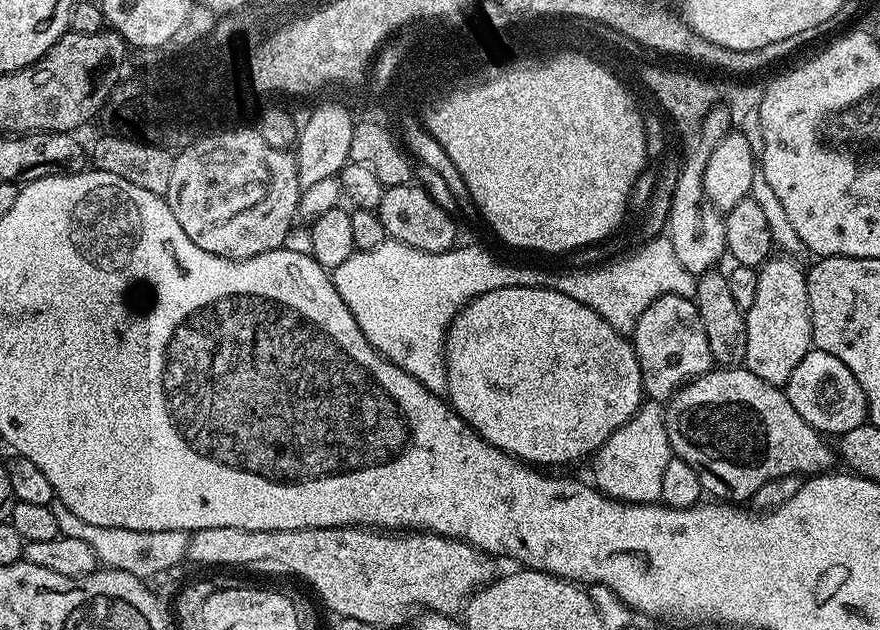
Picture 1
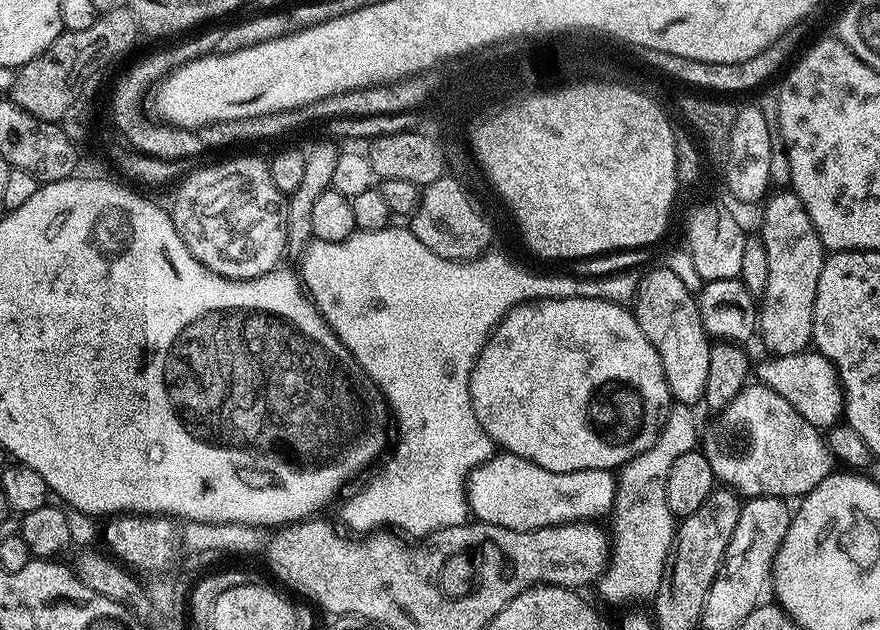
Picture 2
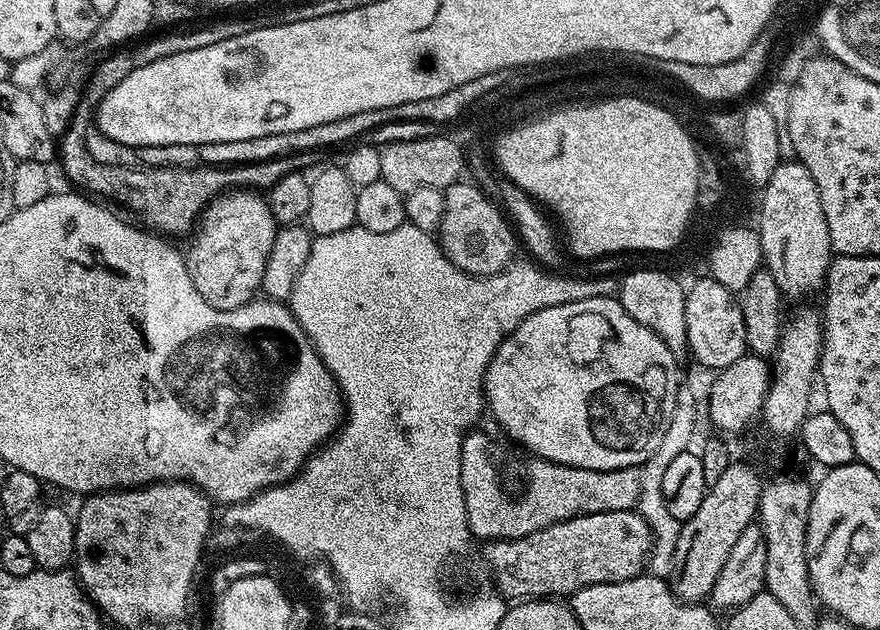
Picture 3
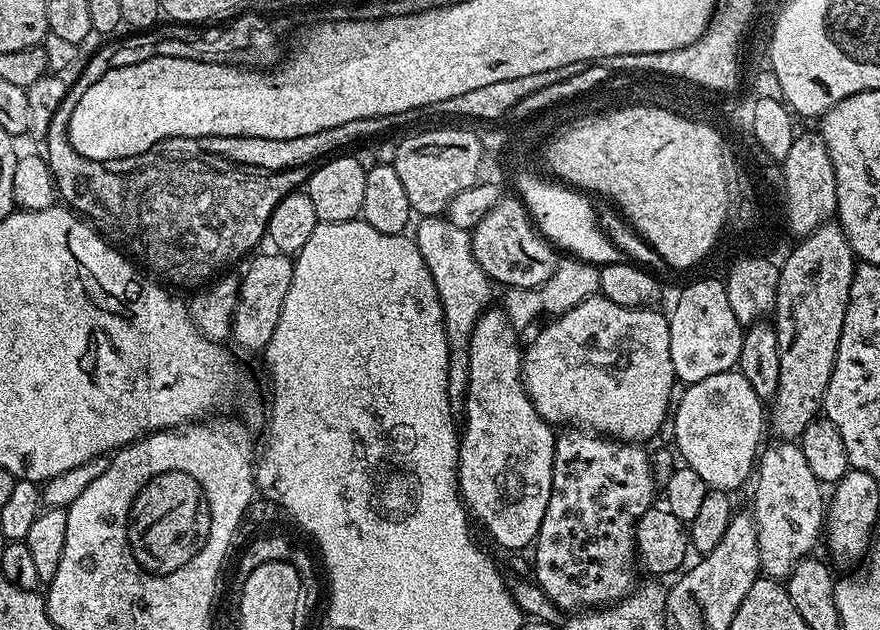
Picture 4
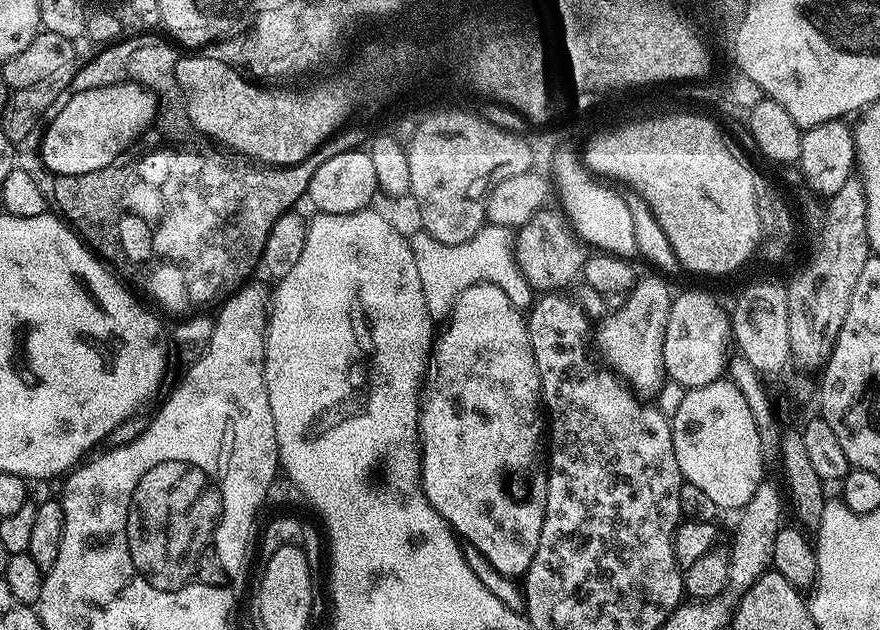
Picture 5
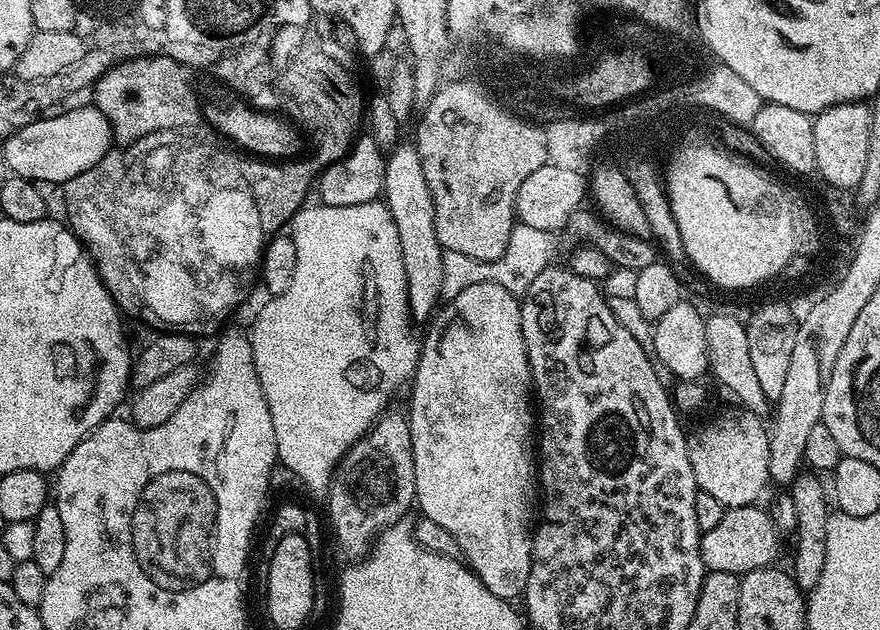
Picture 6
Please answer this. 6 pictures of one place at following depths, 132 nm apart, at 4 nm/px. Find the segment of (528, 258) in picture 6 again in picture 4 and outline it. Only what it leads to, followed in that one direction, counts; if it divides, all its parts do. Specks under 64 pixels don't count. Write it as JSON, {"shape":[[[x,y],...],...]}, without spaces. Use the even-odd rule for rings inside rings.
{"shape":[[[443,215],[419,217],[415,226],[414,239],[422,254],[422,262],[426,262],[430,276],[434,278],[444,315],[444,333],[448,343],[448,405],[453,413],[460,414],[464,410],[464,396],[470,382],[468,344],[472,341],[472,331],[480,313],[493,303],[494,282],[474,258],[469,229],[454,226]]]}

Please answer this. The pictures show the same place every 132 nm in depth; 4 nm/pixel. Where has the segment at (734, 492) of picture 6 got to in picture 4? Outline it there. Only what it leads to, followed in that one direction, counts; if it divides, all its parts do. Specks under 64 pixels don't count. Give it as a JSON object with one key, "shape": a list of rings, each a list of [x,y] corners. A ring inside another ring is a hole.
{"shape":[[[739,370],[710,374],[710,378],[702,378],[702,382],[687,385],[683,391],[681,396],[679,393],[670,416],[672,436],[676,439],[675,451],[687,467],[702,477],[702,482],[706,482],[709,489],[731,493],[732,488],[742,487],[747,478],[749,481],[753,475],[754,465],[762,448],[760,435],[766,432],[765,401],[760,400],[758,394],[754,394],[750,382],[746,382]]]}

